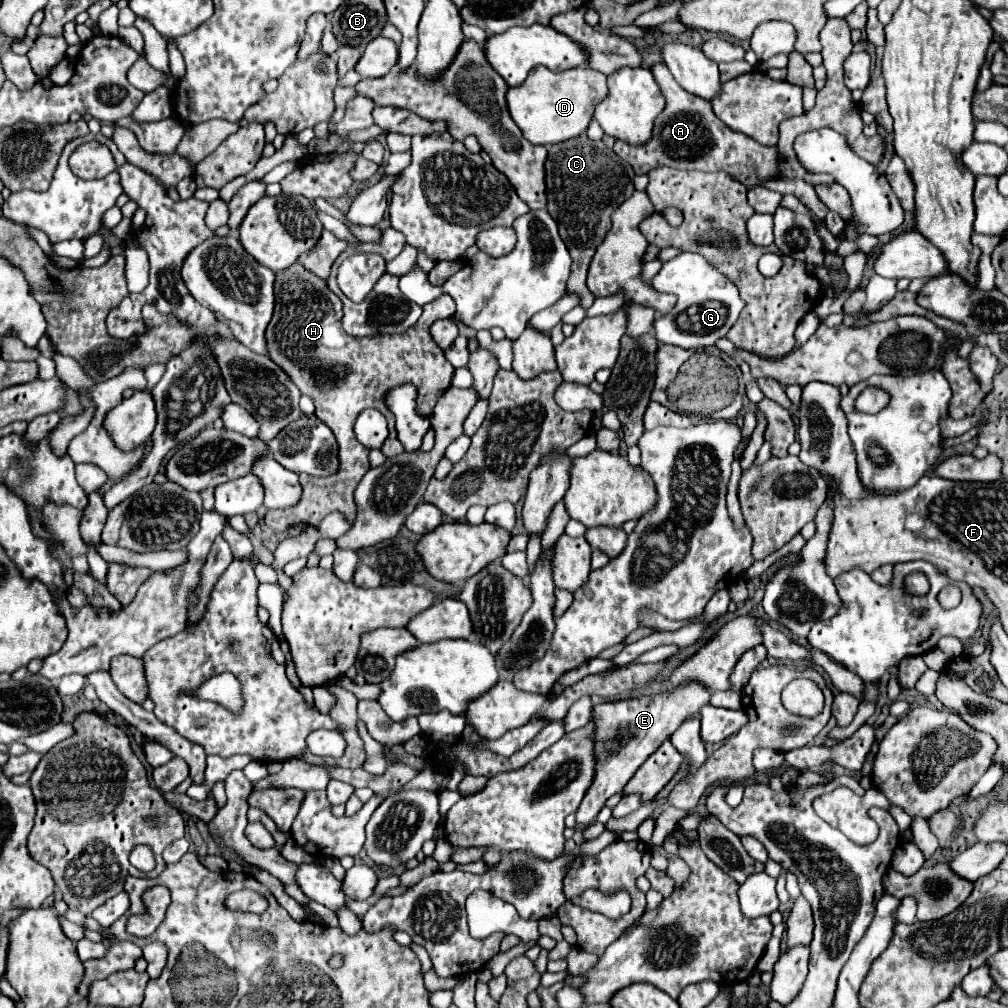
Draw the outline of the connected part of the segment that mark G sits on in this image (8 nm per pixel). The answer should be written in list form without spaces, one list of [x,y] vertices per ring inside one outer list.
[[[681,252],[673,260],[665,262],[659,274],[651,280],[651,286],[657,292],[677,296],[675,308],[667,316],[655,320],[655,338],[663,344],[673,344],[685,350],[695,346],[713,346],[731,330],[739,318],[739,312],[745,308],[745,300],[741,300],[735,282],[721,274],[701,254],[693,252]]]

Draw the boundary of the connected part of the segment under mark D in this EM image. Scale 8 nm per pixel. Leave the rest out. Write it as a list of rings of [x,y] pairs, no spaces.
[[[545,66],[533,68],[521,86],[509,88],[507,104],[515,124],[531,144],[557,144],[579,136],[593,120],[595,106],[605,100],[607,78],[593,68],[573,68],[565,72],[549,72]]]

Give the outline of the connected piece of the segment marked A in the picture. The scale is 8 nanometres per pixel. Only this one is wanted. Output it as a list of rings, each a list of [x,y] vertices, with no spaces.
[[[665,64],[653,66],[653,76],[661,86],[661,92],[667,100],[665,110],[659,114],[653,138],[643,146],[629,146],[621,140],[615,142],[615,152],[625,162],[629,162],[635,174],[647,174],[657,166],[669,166],[677,170],[699,170],[699,172],[727,172],[737,182],[753,188],[765,180],[773,180],[779,172],[777,148],[763,146],[755,142],[751,136],[741,134],[725,126],[711,110],[711,104],[699,96],[685,92],[677,80],[673,80],[671,72]]]

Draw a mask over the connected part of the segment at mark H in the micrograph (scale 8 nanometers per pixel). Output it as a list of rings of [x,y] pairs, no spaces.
[[[293,264],[291,268],[287,268],[285,272],[277,272],[277,280],[275,280],[275,312],[273,318],[267,326],[267,352],[269,358],[293,380],[293,384],[315,402],[315,414],[333,430],[337,444],[339,444],[339,470],[333,476],[327,478],[317,478],[317,476],[309,476],[309,474],[301,474],[301,486],[303,486],[303,498],[297,506],[289,508],[289,510],[267,510],[265,514],[265,524],[275,530],[275,532],[285,532],[287,528],[291,528],[293,524],[309,524],[313,528],[317,528],[317,524],[331,512],[343,512],[347,514],[351,520],[355,520],[355,500],[353,500],[353,490],[357,488],[357,484],[361,482],[361,478],[365,476],[365,472],[369,470],[369,450],[357,442],[355,434],[353,434],[353,424],[359,416],[359,412],[363,412],[365,408],[377,408],[387,416],[389,422],[389,436],[385,440],[385,444],[381,446],[381,452],[385,456],[399,456],[403,452],[403,444],[397,438],[395,432],[395,420],[393,414],[389,412],[385,398],[387,394],[399,386],[399,384],[415,384],[417,386],[417,414],[429,418],[433,414],[435,402],[439,400],[439,396],[451,386],[451,378],[453,378],[453,366],[445,360],[443,350],[431,340],[431,332],[429,326],[439,320],[439,318],[451,318],[455,314],[455,304],[451,298],[443,298],[443,304],[429,304],[429,320],[419,320],[415,326],[411,326],[407,332],[403,334],[395,334],[395,336],[375,336],[375,338],[353,338],[353,336],[345,336],[343,328],[341,328],[341,300],[327,288],[327,284],[317,278],[315,274],[307,272],[301,264]]]

